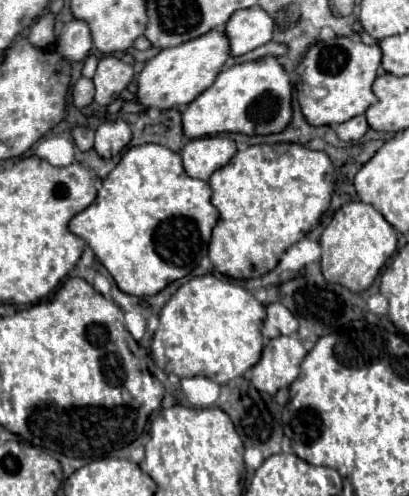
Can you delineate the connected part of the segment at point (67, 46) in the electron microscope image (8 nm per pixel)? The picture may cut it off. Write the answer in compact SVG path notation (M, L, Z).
M78 20L66 22L60 40L56 44L56 52L62 54L68 62L80 62L88 56L90 50L92 50L92 38L86 22L78 22Z

